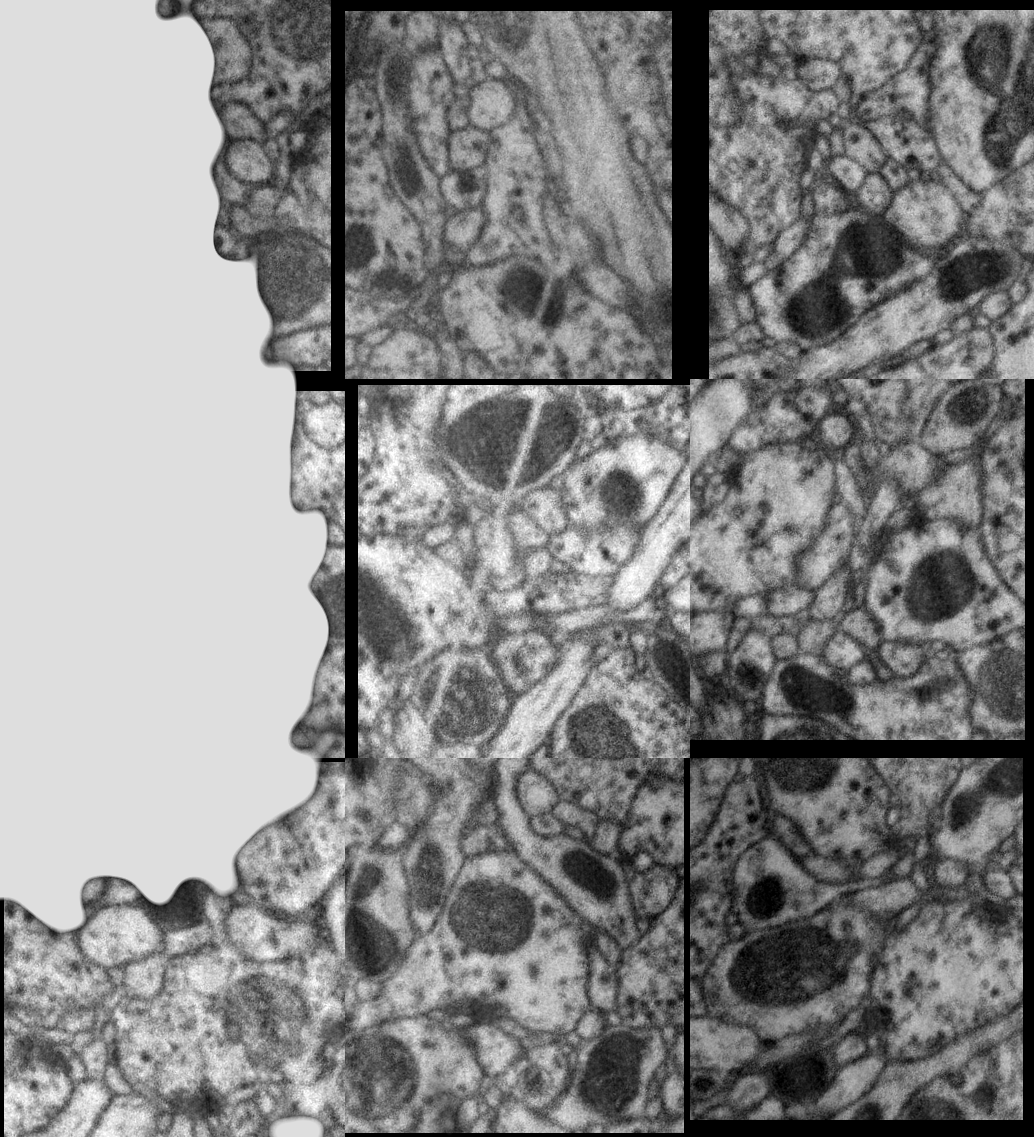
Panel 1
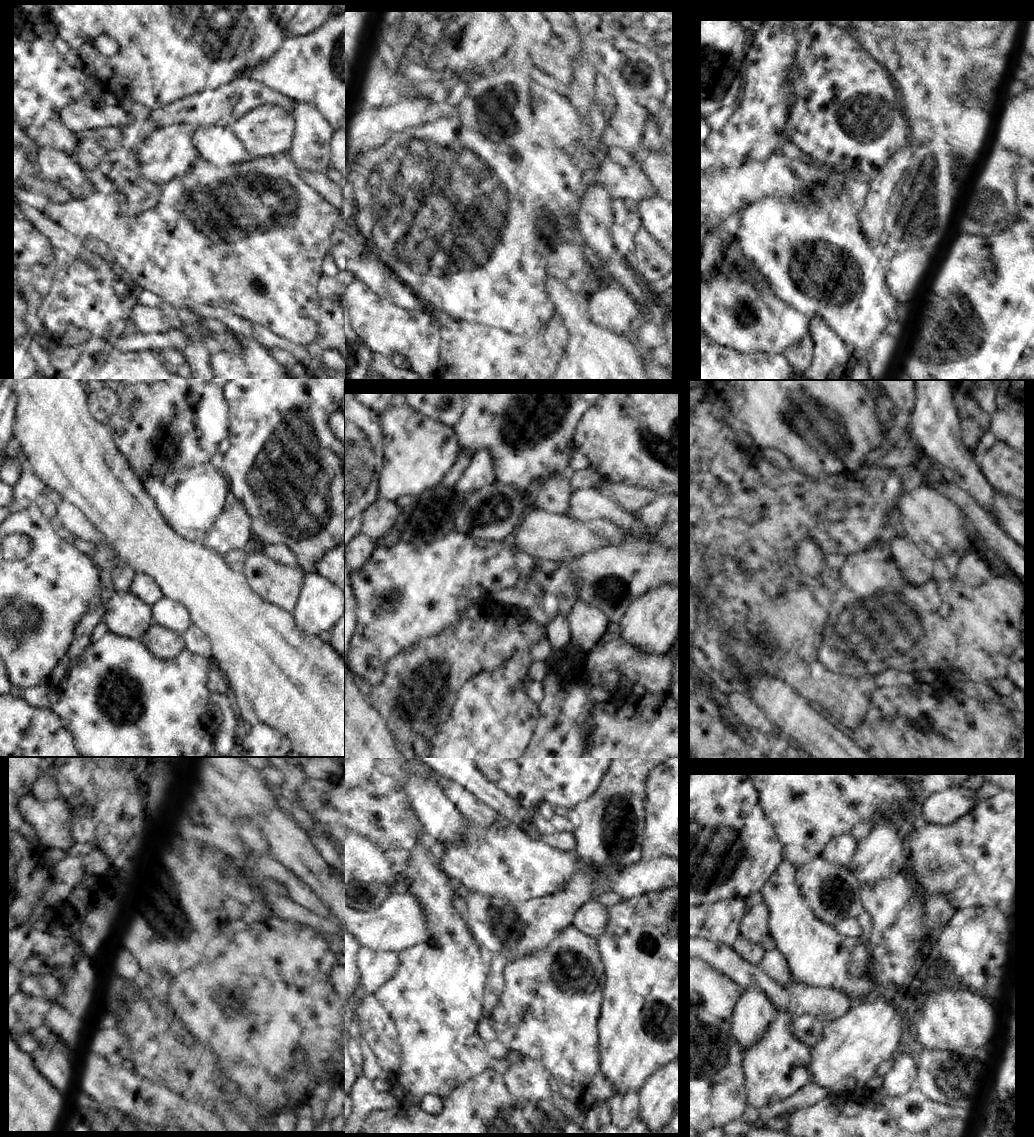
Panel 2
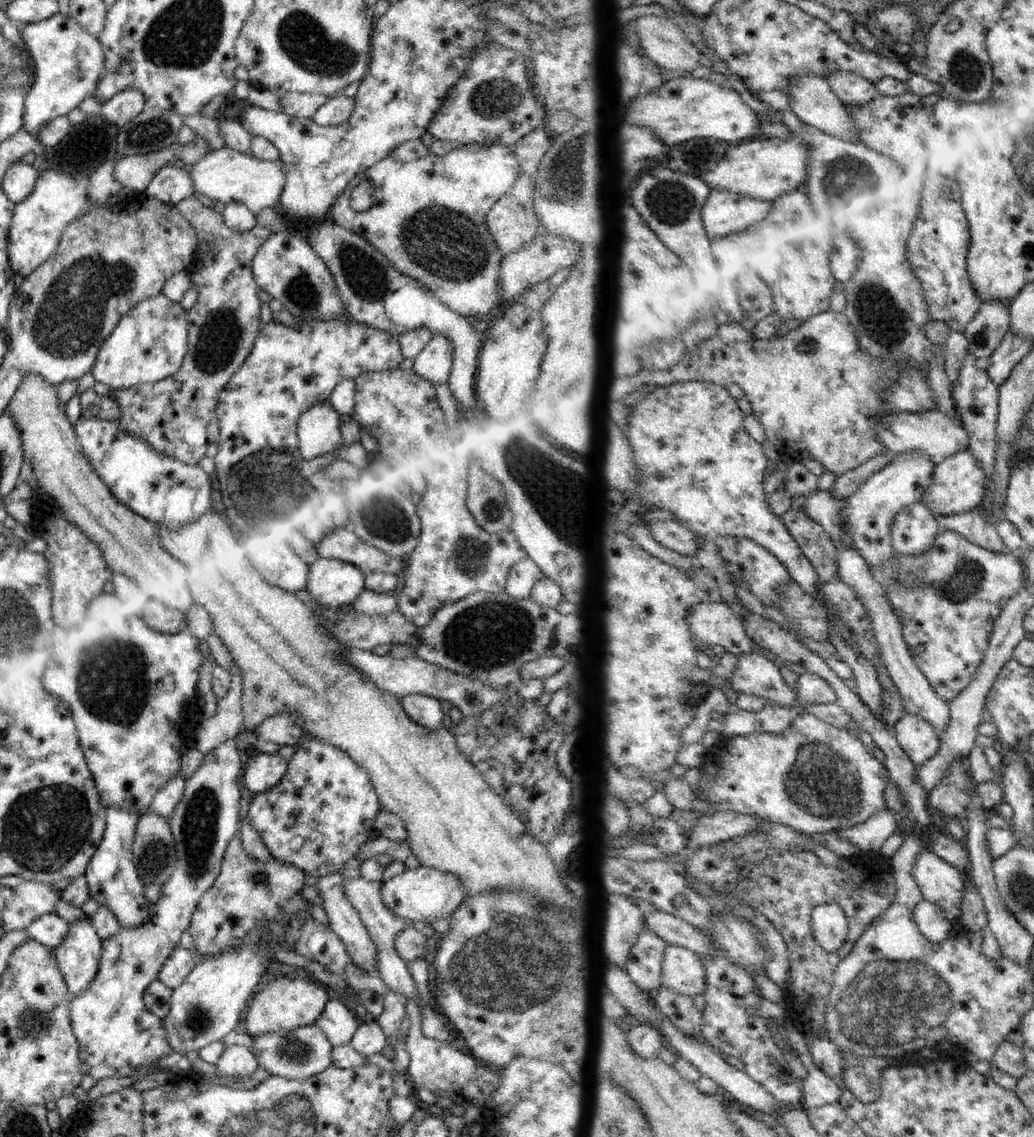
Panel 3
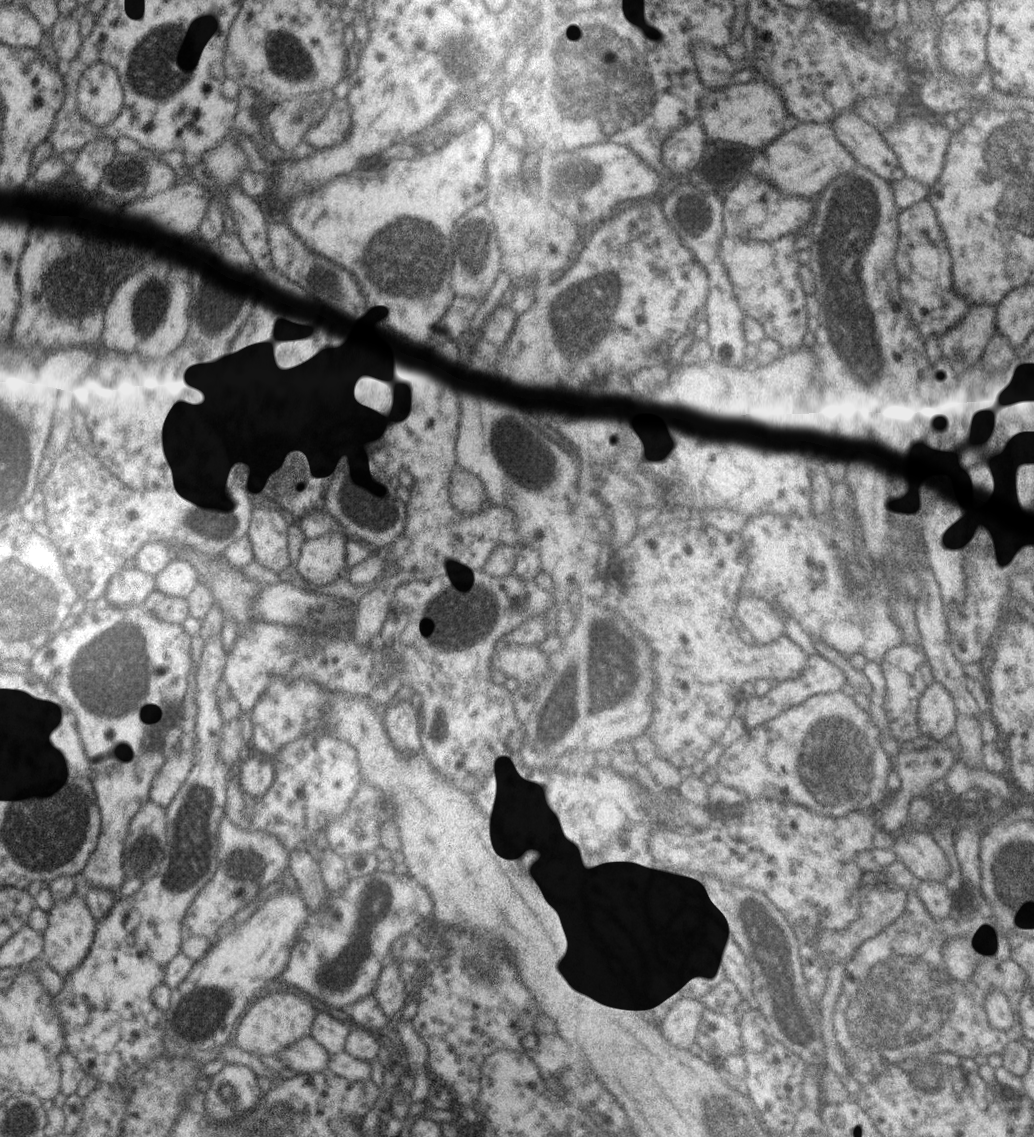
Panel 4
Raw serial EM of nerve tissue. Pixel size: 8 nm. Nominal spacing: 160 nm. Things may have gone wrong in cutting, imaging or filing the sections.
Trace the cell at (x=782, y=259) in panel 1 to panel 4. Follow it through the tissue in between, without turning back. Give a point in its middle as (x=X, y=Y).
(x=390, y=992)

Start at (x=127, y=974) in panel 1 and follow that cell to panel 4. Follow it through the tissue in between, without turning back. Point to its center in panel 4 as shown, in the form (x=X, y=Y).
(x=717, y=72)

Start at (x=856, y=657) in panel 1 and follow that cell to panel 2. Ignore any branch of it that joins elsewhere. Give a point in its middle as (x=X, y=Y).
(x=169, y=614)

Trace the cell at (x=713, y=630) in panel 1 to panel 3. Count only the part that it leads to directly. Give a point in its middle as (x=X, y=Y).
(x=334, y=584)

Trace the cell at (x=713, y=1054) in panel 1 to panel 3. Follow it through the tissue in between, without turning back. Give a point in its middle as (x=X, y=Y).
(x=222, y=176)

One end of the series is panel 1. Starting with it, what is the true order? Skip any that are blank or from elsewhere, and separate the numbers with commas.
1, 4, 3, 2

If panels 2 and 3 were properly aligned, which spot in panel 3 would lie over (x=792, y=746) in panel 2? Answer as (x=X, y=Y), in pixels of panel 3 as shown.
(x=811, y=1120)

